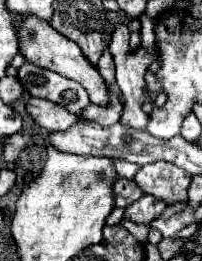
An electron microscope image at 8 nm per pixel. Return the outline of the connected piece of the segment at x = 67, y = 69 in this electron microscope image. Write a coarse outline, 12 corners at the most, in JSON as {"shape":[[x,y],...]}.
{"shape":[[23,18],[21,54],[109,104],[101,74],[47,22]]}

